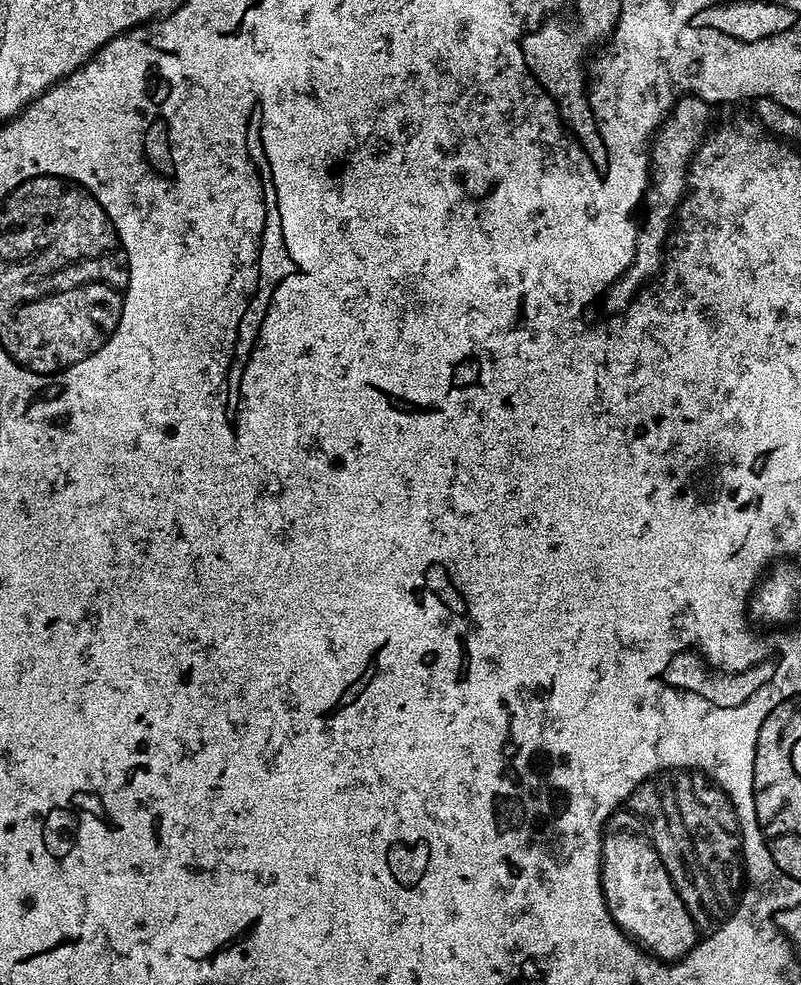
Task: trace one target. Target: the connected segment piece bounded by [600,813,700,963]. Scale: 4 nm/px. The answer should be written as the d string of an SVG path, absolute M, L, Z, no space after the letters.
M615 813L604 826L602 842L600 884L603 886L608 912L616 924L656 959L665 963L683 959L690 949L696 947L700 933L698 934L696 930L689 905L682 902L681 896L674 890L670 876L659 866L659 861L656 861L656 856L649 848L647 840L636 834L631 818Z

